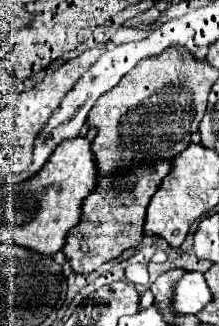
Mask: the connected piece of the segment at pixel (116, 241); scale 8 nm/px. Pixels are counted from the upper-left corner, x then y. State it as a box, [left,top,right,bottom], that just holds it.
[61,164,169,274]

